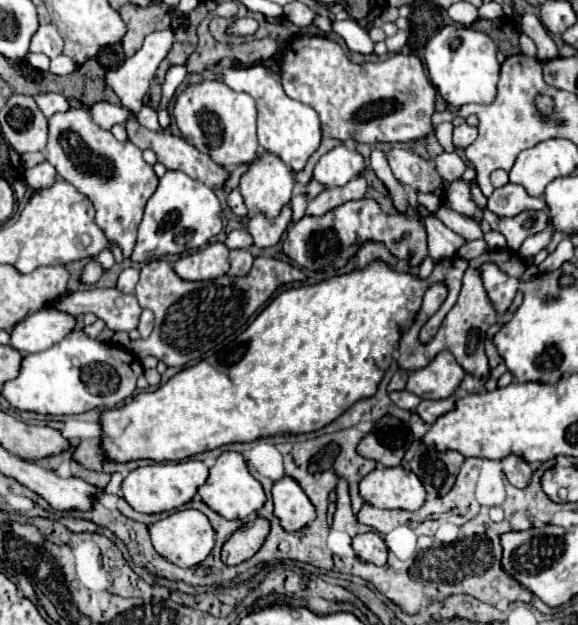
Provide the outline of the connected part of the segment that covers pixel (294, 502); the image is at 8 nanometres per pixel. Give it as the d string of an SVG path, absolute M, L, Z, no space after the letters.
M283 476L273 484L275 516L281 520L285 530L299 530L315 520L315 508L297 480Z

